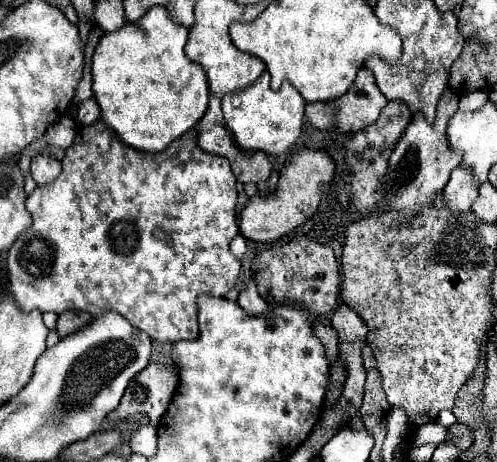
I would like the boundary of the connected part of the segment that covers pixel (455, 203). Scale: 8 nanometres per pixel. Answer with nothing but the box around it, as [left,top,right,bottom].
[444,164,478,212]

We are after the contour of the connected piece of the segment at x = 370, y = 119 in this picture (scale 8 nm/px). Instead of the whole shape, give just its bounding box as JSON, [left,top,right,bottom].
[306,68,388,132]

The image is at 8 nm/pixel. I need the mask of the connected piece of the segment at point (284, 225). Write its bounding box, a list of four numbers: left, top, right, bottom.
[238,150,334,242]

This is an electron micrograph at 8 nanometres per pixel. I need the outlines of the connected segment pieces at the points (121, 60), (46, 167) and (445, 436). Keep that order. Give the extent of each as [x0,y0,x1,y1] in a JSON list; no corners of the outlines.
[[92,6,208,152],[30,154,60,186],[414,422,450,446]]

